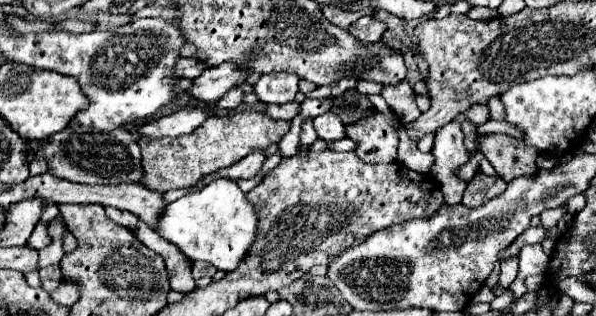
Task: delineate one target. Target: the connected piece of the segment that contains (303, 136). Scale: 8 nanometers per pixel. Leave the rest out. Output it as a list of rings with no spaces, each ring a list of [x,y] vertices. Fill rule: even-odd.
[[[310,119],[304,121],[302,133],[300,133],[300,145],[298,145],[298,151],[300,151],[300,153],[302,153],[302,151],[308,151],[308,147],[310,147],[316,139],[318,139],[318,135],[316,135],[316,129],[312,127],[312,121],[310,121]]]

